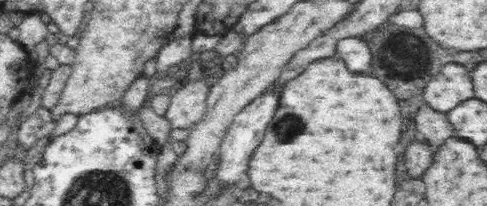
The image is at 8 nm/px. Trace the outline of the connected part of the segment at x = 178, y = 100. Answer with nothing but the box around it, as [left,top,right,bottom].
[163,80,209,130]

